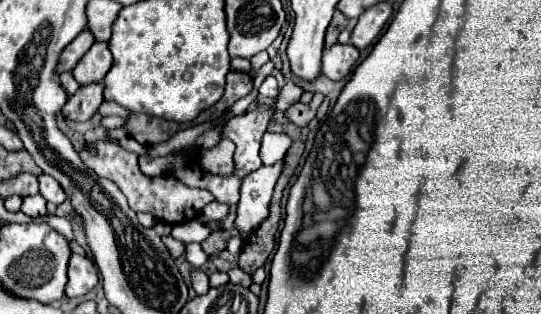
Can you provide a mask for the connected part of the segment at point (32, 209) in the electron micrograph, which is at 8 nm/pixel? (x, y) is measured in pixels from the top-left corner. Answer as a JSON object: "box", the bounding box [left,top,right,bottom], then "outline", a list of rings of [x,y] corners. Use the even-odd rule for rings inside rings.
{"box":[22,194,46,218],"outline":[[[40,194],[26,196],[22,202],[22,212],[30,218],[44,218],[46,216],[46,200]]]}

